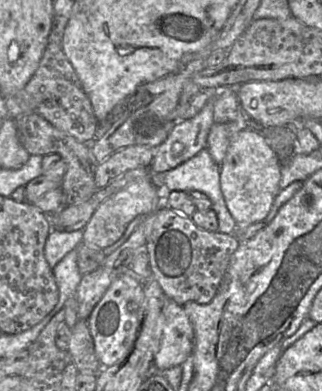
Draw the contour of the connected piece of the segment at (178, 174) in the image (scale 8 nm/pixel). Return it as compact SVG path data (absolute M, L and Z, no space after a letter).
M207 149L177 167L164 172L163 196L172 191L199 191L212 203L218 220L218 232L233 235L236 222L229 212L220 187L220 166Z

